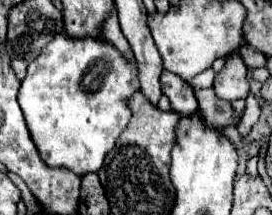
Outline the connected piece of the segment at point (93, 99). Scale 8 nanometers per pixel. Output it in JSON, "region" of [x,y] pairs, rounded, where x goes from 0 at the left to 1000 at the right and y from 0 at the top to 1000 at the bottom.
{"region":[[[202,158],[107,298],[70,419],[70,493],[151,744],[298,819],[379,772],[386,716],[423,679],[482,549],[467,456],[504,419],[489,298],[408,195]]]}

